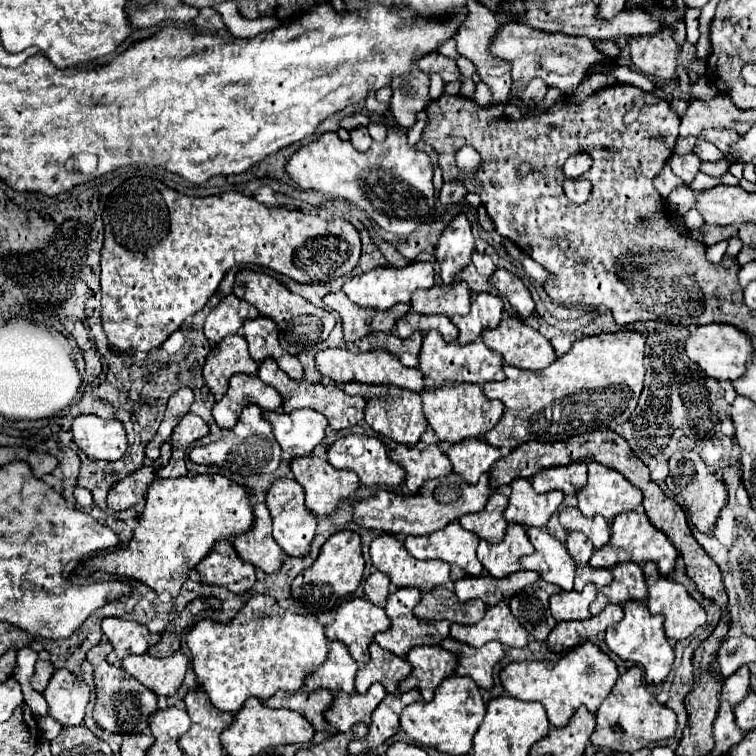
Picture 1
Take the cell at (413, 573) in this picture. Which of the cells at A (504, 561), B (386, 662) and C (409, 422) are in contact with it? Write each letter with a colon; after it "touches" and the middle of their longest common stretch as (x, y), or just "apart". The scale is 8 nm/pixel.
A: apart
B: apart
C: apart

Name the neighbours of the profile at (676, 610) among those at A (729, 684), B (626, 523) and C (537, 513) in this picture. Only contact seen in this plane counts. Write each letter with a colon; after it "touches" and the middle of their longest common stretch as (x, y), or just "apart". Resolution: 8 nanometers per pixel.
A: apart
B: touches (657, 568)
C: apart

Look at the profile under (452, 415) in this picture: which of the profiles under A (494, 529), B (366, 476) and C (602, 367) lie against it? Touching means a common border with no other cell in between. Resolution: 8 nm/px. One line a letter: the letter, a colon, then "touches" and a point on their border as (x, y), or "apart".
A: apart
B: apart
C: touches (496, 399)

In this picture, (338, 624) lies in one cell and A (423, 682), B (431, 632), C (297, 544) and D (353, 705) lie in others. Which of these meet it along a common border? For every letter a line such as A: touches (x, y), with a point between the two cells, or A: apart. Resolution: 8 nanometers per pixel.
A: apart
B: touches (390, 623)
C: apart
D: apart

